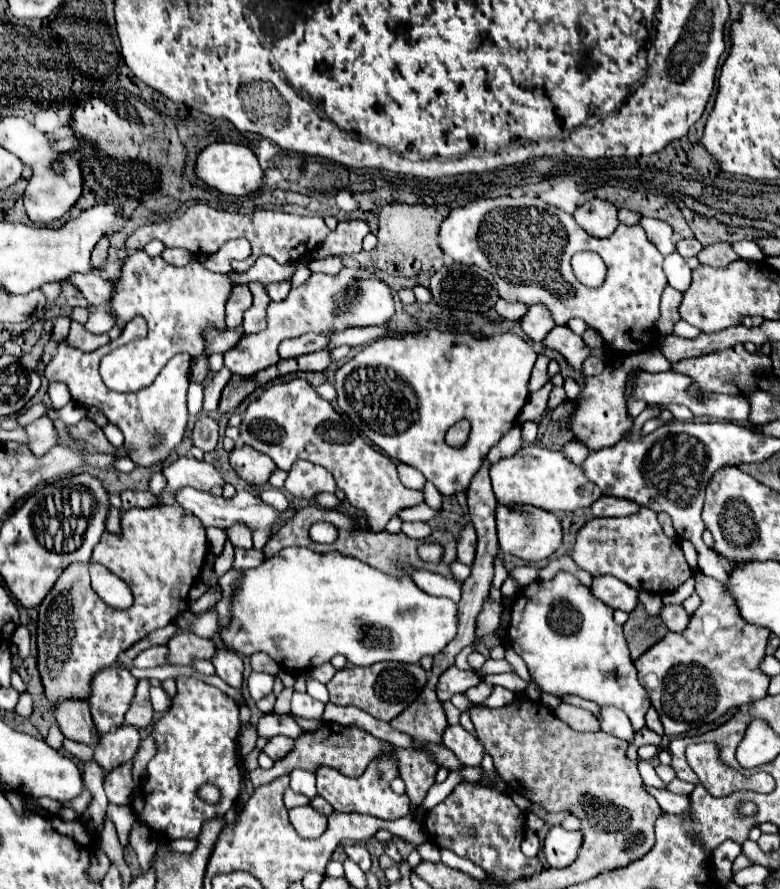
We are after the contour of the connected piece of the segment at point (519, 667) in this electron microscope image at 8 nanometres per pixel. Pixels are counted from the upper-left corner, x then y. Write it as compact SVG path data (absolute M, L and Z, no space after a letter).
M510 646L506 648L506 660L510 662L512 670L514 670L514 672L516 672L516 674L518 674L522 680L526 680L526 682L534 682L534 680L532 680L532 676L528 674L528 668L526 668L524 660L522 660L522 658L520 658L520 656L518 656L518 654L516 654L516 652L510 648Z

